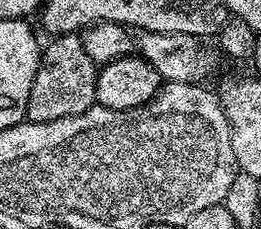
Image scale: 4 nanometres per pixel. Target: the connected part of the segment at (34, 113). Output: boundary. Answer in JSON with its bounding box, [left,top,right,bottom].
[26,33,98,123]

